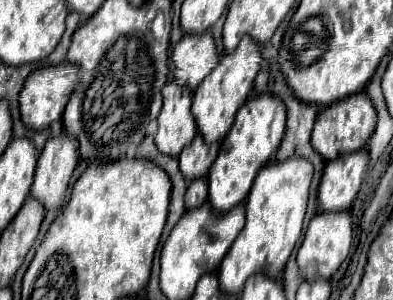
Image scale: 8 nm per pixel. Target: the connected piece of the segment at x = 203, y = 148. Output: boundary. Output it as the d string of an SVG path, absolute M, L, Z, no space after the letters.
M201 133L195 135L195 139L181 151L179 155L179 167L181 173L187 181L193 181L197 177L207 177L209 167L213 165L215 157L217 157L219 145L211 143L207 145L201 137Z

